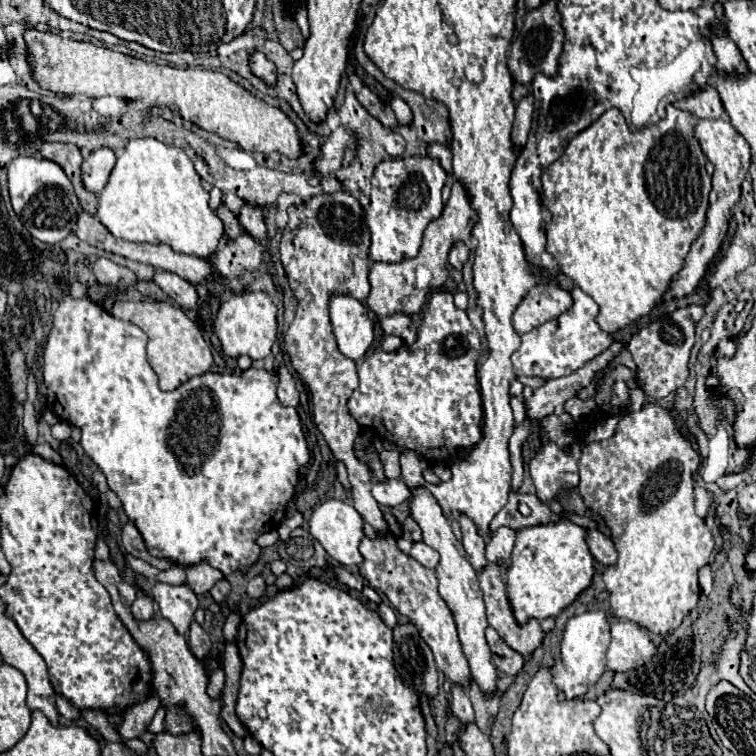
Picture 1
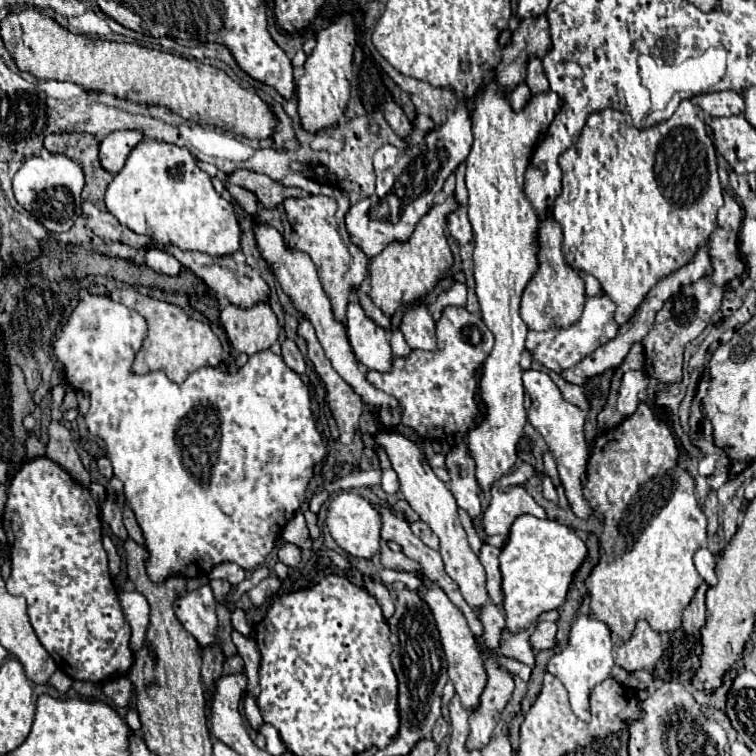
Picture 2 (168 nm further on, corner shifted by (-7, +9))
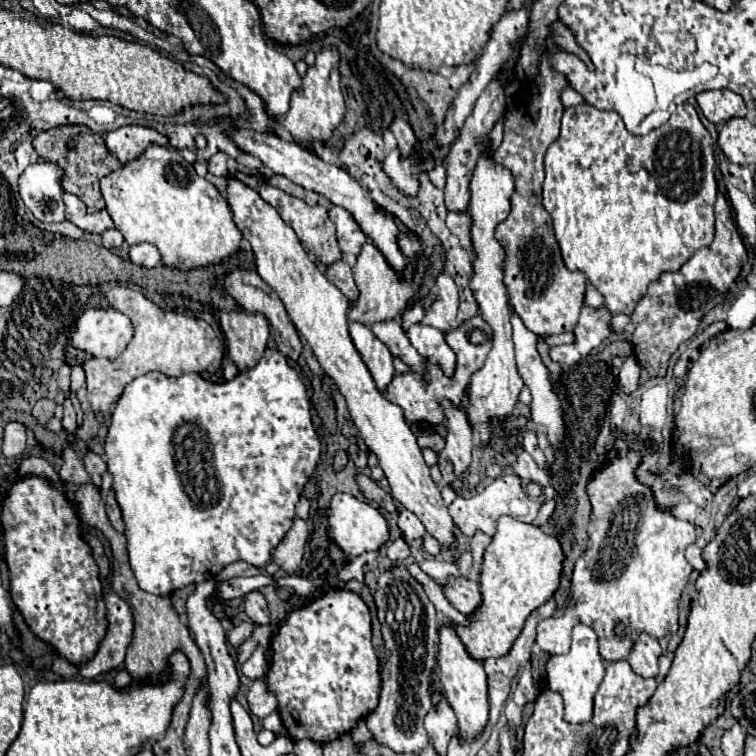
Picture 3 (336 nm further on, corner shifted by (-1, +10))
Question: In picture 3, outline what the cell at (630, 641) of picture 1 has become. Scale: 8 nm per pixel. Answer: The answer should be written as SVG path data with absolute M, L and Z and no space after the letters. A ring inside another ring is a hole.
M641 634L633 646L633 652L629 654L627 662L631 664L631 668L643 676L643 678L655 678L659 668L657 668L657 660L661 656L661 646L655 638L651 638L649 634Z

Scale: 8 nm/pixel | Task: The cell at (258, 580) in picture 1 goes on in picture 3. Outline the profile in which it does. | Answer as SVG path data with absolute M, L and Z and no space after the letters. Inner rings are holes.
M249 592L245 596L245 614L255 622L255 624L269 624L269 610L267 602L259 592Z

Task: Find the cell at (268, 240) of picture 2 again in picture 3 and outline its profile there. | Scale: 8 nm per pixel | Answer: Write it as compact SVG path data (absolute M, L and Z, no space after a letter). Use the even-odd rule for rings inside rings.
M229 178L227 202L237 228L251 242L259 276L279 294L295 328L309 342L321 368L327 372L327 376L337 384L339 392L345 396L349 414L359 430L359 436L377 456L389 480L391 496L397 502L401 502L407 510L411 510L423 522L427 532L439 540L441 546L451 548L455 542L453 520L447 512L447 506L443 504L437 484L429 476L429 466L421 456L421 448L417 446L415 434L407 426L403 418L403 410L391 404L389 400L385 400L385 396L377 390L361 354L357 352L349 336L347 298L341 294L341 290L337 290L337 286L333 286L333 282L325 278L317 262L303 248L293 228L283 222L279 212L271 204L267 204L257 190L239 182L237 178Z

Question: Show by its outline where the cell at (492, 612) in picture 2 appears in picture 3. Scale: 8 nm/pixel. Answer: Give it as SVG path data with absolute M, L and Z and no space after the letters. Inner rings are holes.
M449 576L441 584L441 588L445 598L453 602L453 608L457 608L465 616L469 616L481 604L479 584L475 580L469 580L463 576Z

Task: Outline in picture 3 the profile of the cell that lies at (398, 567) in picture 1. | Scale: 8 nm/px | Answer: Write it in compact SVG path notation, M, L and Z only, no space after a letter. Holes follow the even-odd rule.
M449 622L441 624L439 628L439 680L445 692L445 698L449 702L449 706L453 708L455 716L457 716L457 724L459 724L459 742L473 742L481 736L483 728L487 726L489 720L489 696L487 696L487 674L483 670L483 664L473 660L465 646L461 644L459 636L455 634L455 630L451 630L447 626Z

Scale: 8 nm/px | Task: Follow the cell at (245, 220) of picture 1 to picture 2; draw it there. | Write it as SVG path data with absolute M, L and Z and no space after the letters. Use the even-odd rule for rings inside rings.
M245 169L231 173L229 183L237 183L239 187L255 193L259 203L265 209L275 209L279 203L283 203L289 197L307 197L309 195L307 191L301 191L301 189L295 189L295 187L293 189L283 187L281 183L269 179L267 175L259 175L259 173L245 171Z

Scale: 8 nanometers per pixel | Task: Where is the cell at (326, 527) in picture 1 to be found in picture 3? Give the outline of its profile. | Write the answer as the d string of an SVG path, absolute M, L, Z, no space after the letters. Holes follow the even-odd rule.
M337 494L333 496L331 508L329 508L329 526L331 526L331 538L335 544L349 556L361 556L363 552L379 550L389 540L389 528L385 516L373 508L367 502L357 500L351 494Z

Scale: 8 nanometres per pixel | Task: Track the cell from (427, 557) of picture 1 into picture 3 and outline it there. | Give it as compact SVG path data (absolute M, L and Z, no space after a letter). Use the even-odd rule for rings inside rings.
M401 510L399 512L399 528L401 528L401 532L403 532L403 536L407 538L407 540L413 540L413 538L423 538L425 536L425 526L421 524L421 520L413 514L413 512L409 512L409 510Z

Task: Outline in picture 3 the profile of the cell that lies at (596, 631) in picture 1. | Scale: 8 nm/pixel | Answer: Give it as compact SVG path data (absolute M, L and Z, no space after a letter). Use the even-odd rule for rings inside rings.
M577 624L573 628L573 644L567 654L551 656L547 662L547 688L561 694L565 704L565 720L567 722L589 722L593 716L593 696L597 686L605 676L605 660L597 650L597 634L585 626Z

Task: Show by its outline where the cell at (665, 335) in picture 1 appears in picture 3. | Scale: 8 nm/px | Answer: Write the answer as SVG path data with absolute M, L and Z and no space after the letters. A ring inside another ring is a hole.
M719 194L715 202L713 242L707 248L697 250L677 272L665 272L653 280L647 294L631 314L631 322L635 326L631 340L633 352L639 366L643 366L649 376L665 376L671 354L679 348L681 342L689 340L697 332L701 318L725 300L747 258L747 248L733 222L731 204L723 194Z

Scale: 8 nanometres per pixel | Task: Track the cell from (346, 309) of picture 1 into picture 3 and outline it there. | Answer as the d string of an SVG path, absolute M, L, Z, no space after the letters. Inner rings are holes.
M349 322L349 332L351 332L353 344L355 344L357 352L361 354L363 362L367 364L377 388L381 392L385 392L389 382L395 376L393 356L391 356L389 348L371 332L369 326L363 326L359 322Z

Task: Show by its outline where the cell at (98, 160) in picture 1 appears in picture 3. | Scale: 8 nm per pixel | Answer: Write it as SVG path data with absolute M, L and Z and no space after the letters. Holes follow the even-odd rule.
M123 126L105 136L107 148L113 156L119 158L121 164L131 162L133 158L141 156L151 144L167 146L169 140L161 132L145 126Z

